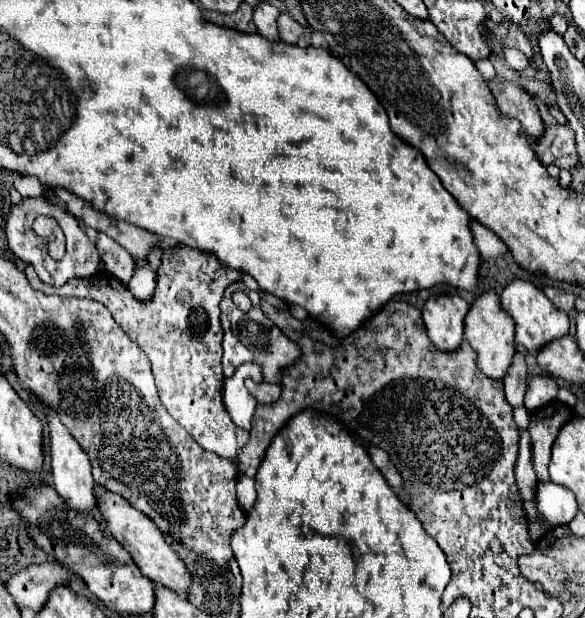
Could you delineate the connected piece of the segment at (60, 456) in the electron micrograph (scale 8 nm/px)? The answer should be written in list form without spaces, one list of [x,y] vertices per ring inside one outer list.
[[[31,397],[33,403],[41,405],[45,417],[47,417],[47,425],[49,425],[49,437],[51,437],[51,473],[53,473],[53,487],[57,489],[57,493],[65,499],[65,503],[75,509],[75,511],[93,511],[95,509],[95,495],[93,495],[93,475],[91,475],[91,461],[87,457],[87,453],[81,449],[81,445],[73,439],[73,435],[67,431],[67,427],[59,421],[59,415],[47,407],[43,401],[39,401],[37,397]]]

